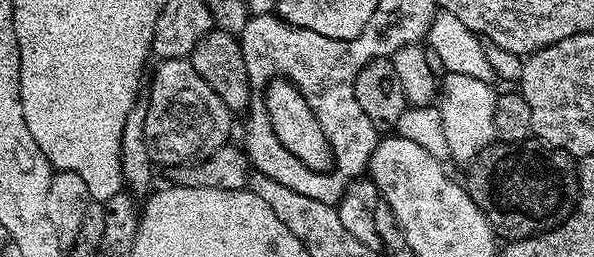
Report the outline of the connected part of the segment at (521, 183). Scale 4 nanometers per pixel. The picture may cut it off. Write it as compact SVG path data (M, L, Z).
M500 140L494 141L492 146L487 149L479 151L473 161L468 163L469 170L463 177L463 185L469 191L471 200L475 200L475 204L480 210L485 213L487 220L493 226L493 232L501 240L512 240L515 238L529 238L532 234L542 234L545 230L554 230L569 213L573 211L573 206L577 202L577 168L578 163L574 161L570 155L566 154L564 150L554 150L552 148L540 148L536 150L533 144L518 144L516 142L503 142Z

